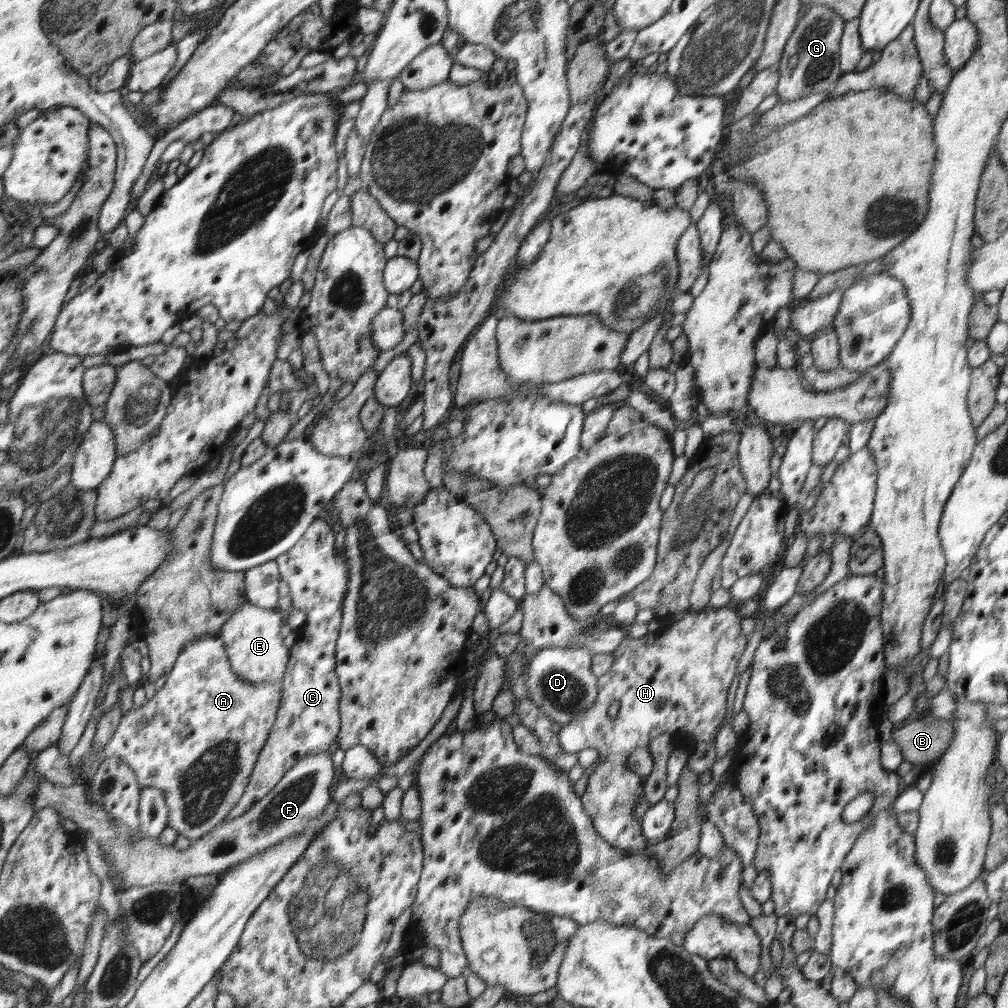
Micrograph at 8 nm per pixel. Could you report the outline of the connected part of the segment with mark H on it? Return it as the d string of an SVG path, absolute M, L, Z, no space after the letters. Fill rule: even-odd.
M720 608L720 609L710 609L709 611L700 611L696 613L688 613L682 618L682 620L678 620L678 622L674 622L672 626L667 628L660 628L659 625L655 625L651 632L648 632L643 638L639 640L633 640L631 637L626 638L616 650L614 650L614 664L602 675L597 677L597 699L595 703L591 706L591 708L582 715L582 719L576 719L572 721L572 723L568 723L562 727L559 733L559 745L563 748L564 753L581 751L585 748L596 748L599 752L601 764L597 770L595 770L587 780L587 787L582 794L582 801L584 812L588 813L588 816L591 816L591 820L594 822L595 831L599 833L600 836L603 836L603 839L608 841L610 847L613 848L627 848L627 850L631 850L632 852L640 852L648 847L647 840L642 836L642 827L640 820L633 816L633 810L639 801L639 798L644 795L644 784L645 779L641 777L639 774L632 772L630 768L627 767L627 758L628 755L631 755L631 752L638 747L646 747L648 748L648 744L652 738L656 738L659 734L668 733L678 734L684 737L684 740L691 739L692 746L693 740L700 741L712 741L711 736L712 732L716 730L716 732L720 732L718 726L722 728L723 725L720 725L722 722L722 718L725 719L724 714L726 714L726 698L728 698L728 688L730 688L730 684L732 684L732 680L734 680L734 672L736 672L736 666L740 664L740 658L742 658L742 652L744 652L744 648L746 648L746 638L742 636L742 628L740 628L740 618L738 618L739 614L736 614L734 610L730 610L730 608ZM612 702L620 702L620 712L616 714L616 716L608 716L608 708L612 706Z

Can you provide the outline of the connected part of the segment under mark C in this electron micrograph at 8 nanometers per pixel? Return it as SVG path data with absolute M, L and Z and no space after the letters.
M324 519L312 523L312 532L296 543L288 556L280 555L277 562L281 580L288 583L291 609L300 609L307 614L299 628L296 642L292 646L292 660L288 662L283 676L283 700L276 716L275 727L270 732L267 744L257 760L251 776L247 794L225 821L246 814L279 783L279 780L312 754L326 752L340 730L338 698L342 698L342 686L338 686L338 675L334 671L336 632L341 631L344 598L348 592L347 560L345 554L336 550L334 534Z

